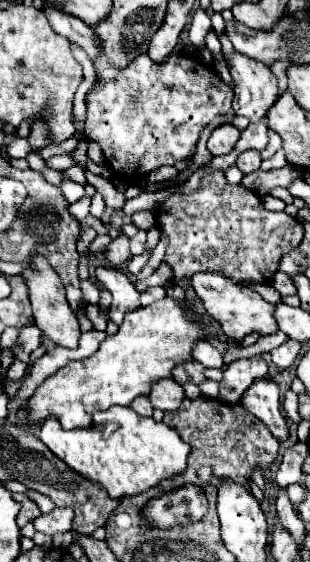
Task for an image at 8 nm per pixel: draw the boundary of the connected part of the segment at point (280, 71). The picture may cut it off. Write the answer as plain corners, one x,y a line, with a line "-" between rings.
286,59
274,61
274,63
270,65
270,71
272,71
272,73
278,77
280,91
285,91
287,89
286,65
290,65
290,61
286,61

